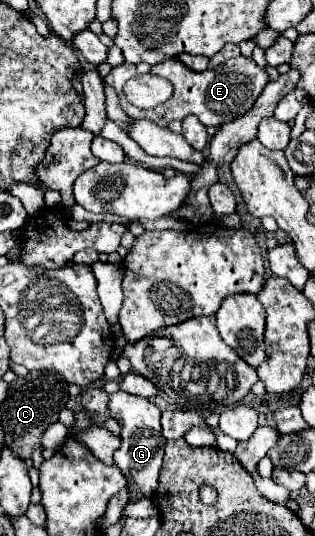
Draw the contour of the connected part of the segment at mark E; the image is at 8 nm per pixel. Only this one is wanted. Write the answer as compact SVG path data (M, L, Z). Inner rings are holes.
M244 56L232 58L226 64L220 64L218 68L204 70L204 72L194 72L188 66L180 64L180 60L166 60L164 64L156 64L156 66L150 66L150 64L134 66L134 64L124 62L122 66L116 66L110 70L110 74L104 78L104 84L116 88L119 104L130 116L146 116L146 118L154 120L158 126L166 128L172 120L184 120L190 114L194 114L206 126L222 126L226 122L232 122L232 120L244 116L252 108L252 104L256 102L256 98L268 84L268 74L266 74L266 70L258 68L252 58L244 58ZM140 74L162 74L174 86L172 98L168 102L164 102L162 106L156 106L150 110L141 110L128 104L128 100L124 96L124 82L130 80L132 76L140 76Z

